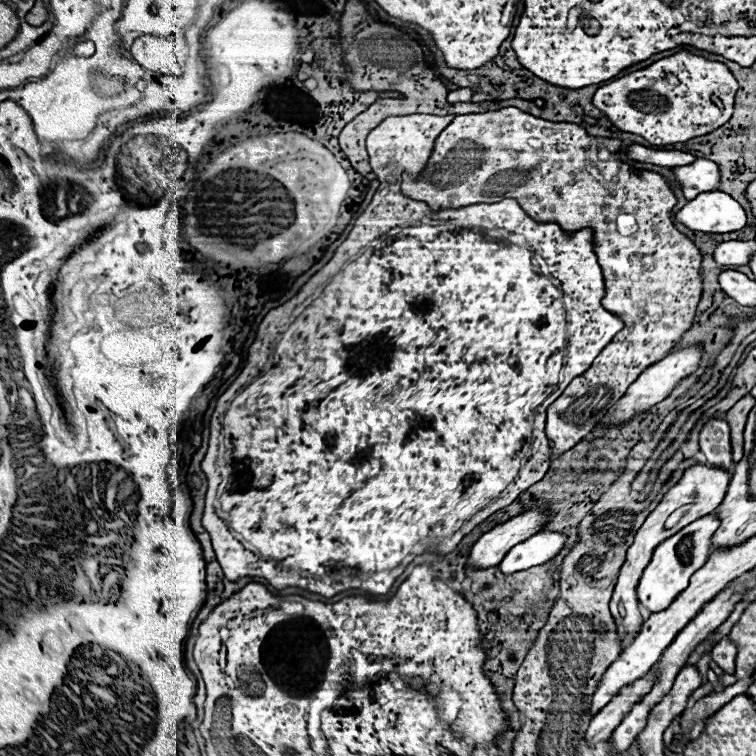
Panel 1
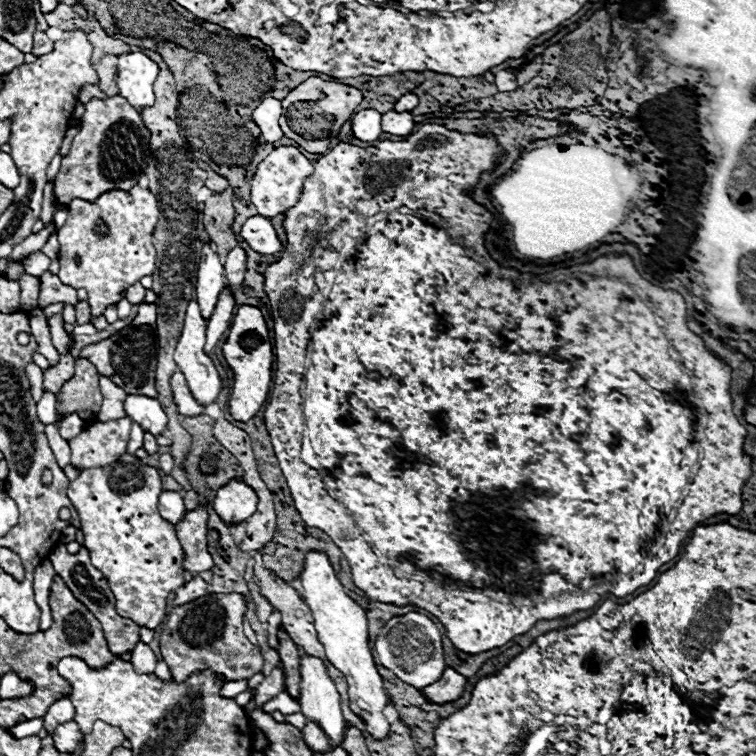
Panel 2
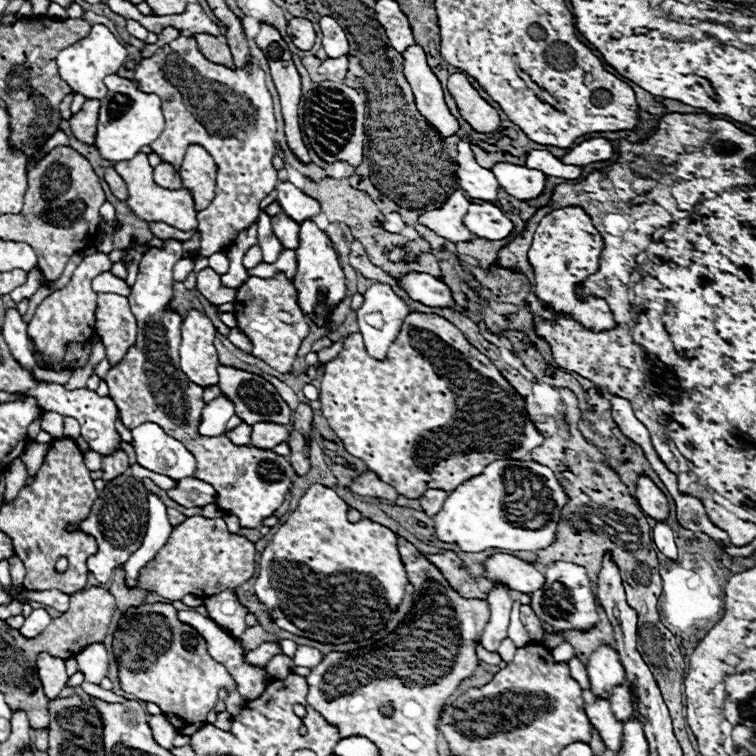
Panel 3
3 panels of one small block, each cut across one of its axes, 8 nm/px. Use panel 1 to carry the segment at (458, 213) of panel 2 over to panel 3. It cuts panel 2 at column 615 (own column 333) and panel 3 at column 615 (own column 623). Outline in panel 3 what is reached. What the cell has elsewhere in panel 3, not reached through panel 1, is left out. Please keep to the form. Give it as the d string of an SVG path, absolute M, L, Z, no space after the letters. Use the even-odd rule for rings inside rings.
M566 206L552 210L540 220L528 250L528 262L534 272L534 294L538 296L538 300L550 304L558 314L574 316L580 326L592 332L614 330L618 326L606 300L594 296L586 296L584 300L580 300L576 294L576 286L582 284L582 280L590 274L598 272L602 246L604 240L592 224L592 218L580 206Z

